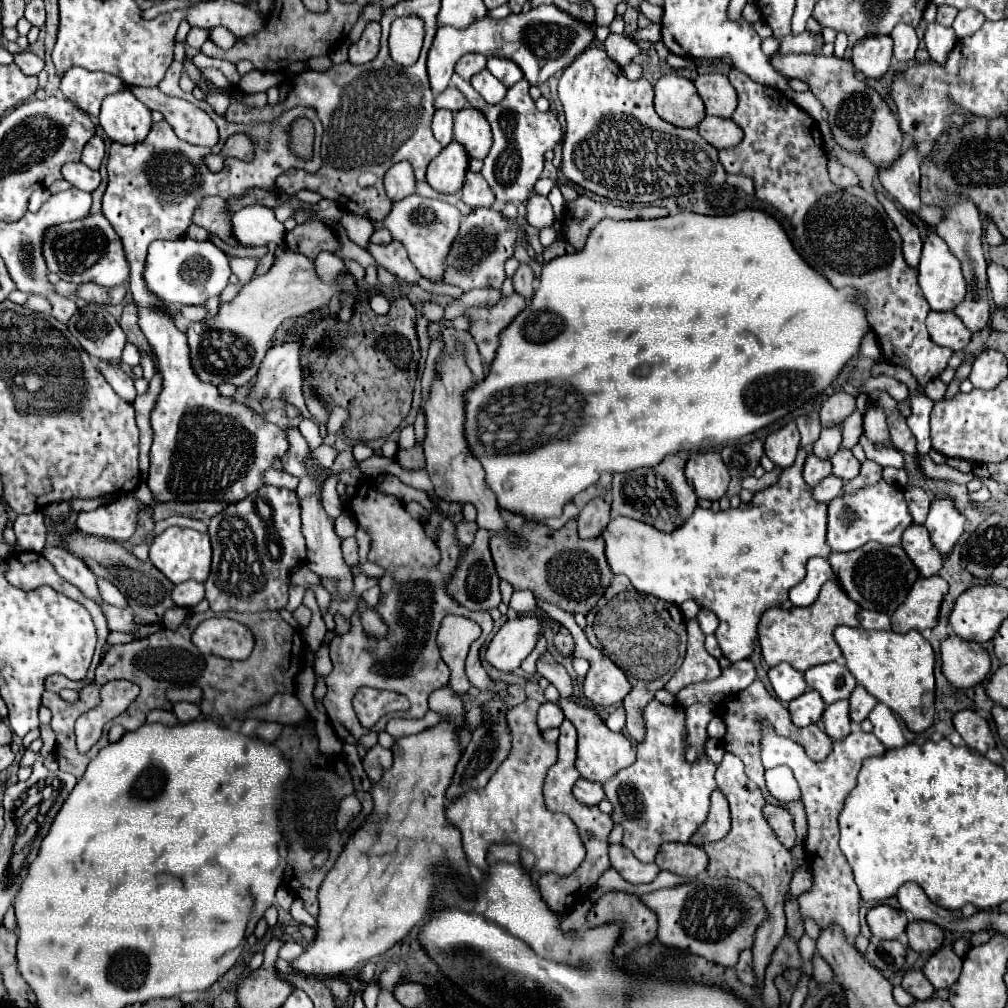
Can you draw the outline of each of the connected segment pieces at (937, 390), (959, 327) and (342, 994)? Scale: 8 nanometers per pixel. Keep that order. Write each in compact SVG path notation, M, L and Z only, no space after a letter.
M939 378L935 380L935 382L929 382L927 384L927 388L925 388L925 392L927 392L927 396L931 398L931 400L943 400L943 396L945 396L945 390L947 390L947 384L943 384Z
M929 312L927 330L935 344L951 348L953 352L961 352L971 340L971 332L955 312Z
M319 978L319 980L323 980L323 982L331 988L337 1006L345 1004L345 1000L347 1000L347 996L349 996L349 986L345 984L345 978L339 978L339 982L335 982L335 978Z

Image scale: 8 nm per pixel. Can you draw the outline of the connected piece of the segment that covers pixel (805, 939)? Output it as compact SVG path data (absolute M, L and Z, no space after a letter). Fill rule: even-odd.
M803 934L799 940L799 952L801 952L803 960L811 960L811 956L815 954L815 940L811 936Z

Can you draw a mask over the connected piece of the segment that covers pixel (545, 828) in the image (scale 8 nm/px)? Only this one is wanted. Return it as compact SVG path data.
M525 700L507 714L513 734L513 748L507 760L495 770L485 788L469 790L461 798L447 804L447 818L457 824L463 834L467 858L477 868L487 868L487 850L491 844L519 844L521 860L527 870L571 874L585 858L585 846L579 838L575 822L567 814L549 812L543 798L543 782L547 770L557 762L557 744L545 742L537 726L537 700Z

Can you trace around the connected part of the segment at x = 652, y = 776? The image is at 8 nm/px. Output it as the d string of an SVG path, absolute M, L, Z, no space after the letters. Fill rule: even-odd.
M657 700L647 704L643 708L643 722L645 726L645 742L637 748L637 760L623 768L617 776L607 780L603 784L607 800L613 804L613 820L621 822L625 828L623 846L627 846L637 860L641 862L653 862L659 846L663 842L688 843L691 836L697 832L697 828L705 822L709 814L709 796L717 788L715 786L715 772L717 766L703 754L695 762L685 762L685 750L687 750L687 728L685 728L685 708L679 704L665 706Z

